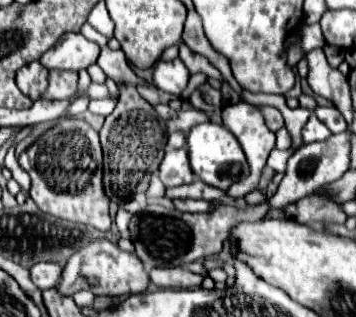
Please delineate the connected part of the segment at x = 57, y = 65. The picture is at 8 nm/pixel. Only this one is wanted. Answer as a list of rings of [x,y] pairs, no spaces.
[[[66,33],[58,39],[54,47],[50,47],[42,57],[40,63],[48,69],[72,69],[82,71],[96,63],[100,55],[100,47],[88,41],[82,33]]]

